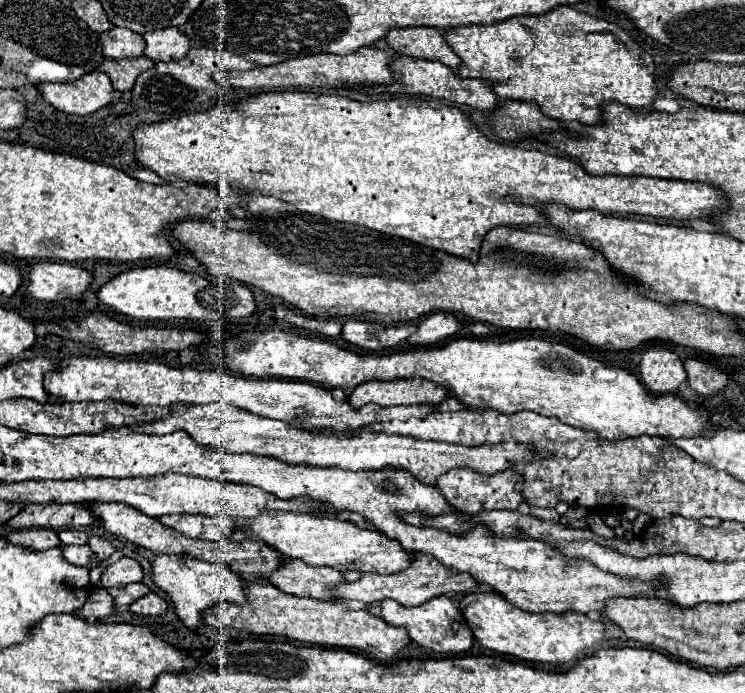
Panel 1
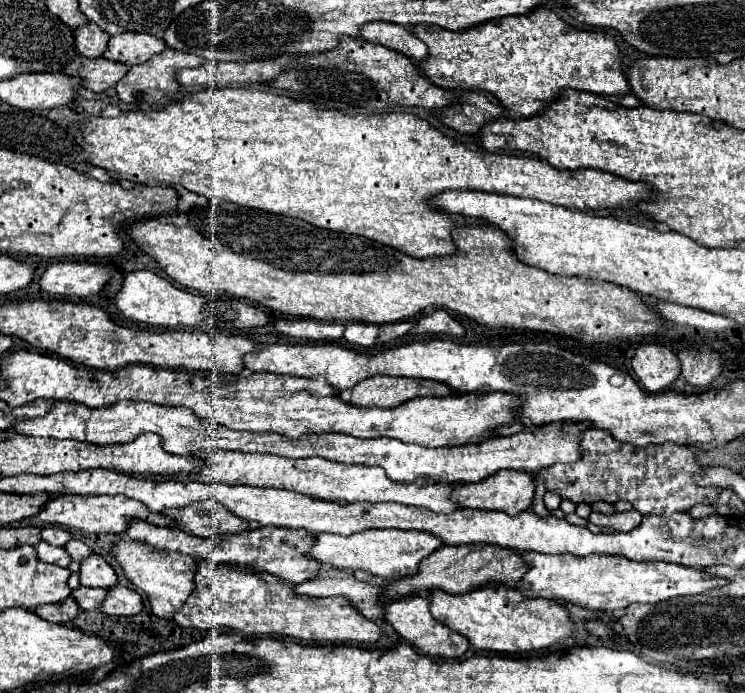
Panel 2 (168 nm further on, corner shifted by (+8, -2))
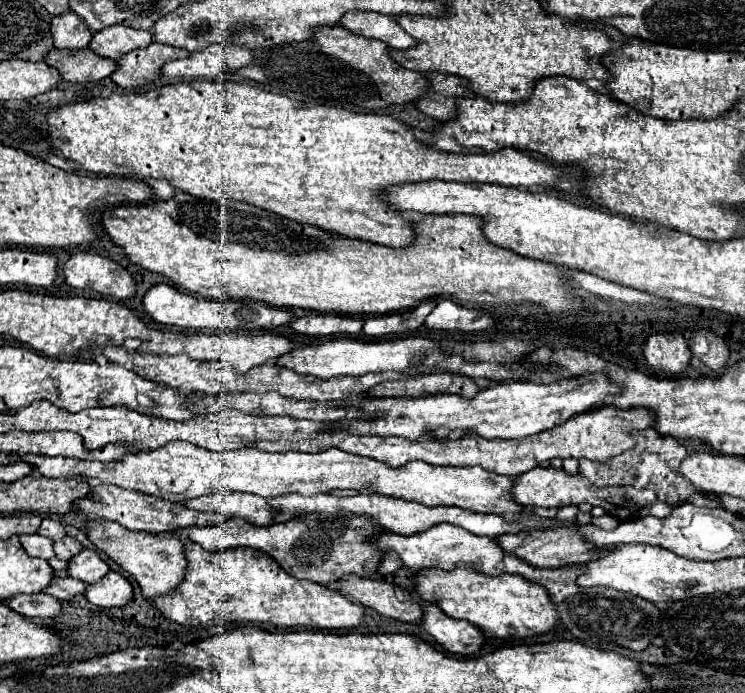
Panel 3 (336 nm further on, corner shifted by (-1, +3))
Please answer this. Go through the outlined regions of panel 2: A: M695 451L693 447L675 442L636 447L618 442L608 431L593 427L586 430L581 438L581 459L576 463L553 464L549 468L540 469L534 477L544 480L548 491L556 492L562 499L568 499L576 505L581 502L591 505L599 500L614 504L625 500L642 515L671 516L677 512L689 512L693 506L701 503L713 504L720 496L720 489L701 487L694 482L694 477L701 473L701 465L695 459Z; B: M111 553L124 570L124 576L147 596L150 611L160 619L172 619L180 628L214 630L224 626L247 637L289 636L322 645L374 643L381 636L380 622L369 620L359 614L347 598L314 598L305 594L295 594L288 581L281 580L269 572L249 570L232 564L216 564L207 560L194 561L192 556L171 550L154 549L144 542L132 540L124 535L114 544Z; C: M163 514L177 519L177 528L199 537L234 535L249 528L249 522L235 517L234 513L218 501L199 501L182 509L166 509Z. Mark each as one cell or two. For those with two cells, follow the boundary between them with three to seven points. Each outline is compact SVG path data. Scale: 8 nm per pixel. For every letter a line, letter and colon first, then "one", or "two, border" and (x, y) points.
A: one
B: two, border (197, 561), (193, 577), (193, 587), (186, 600), (171, 615), (172, 618)
C: one

